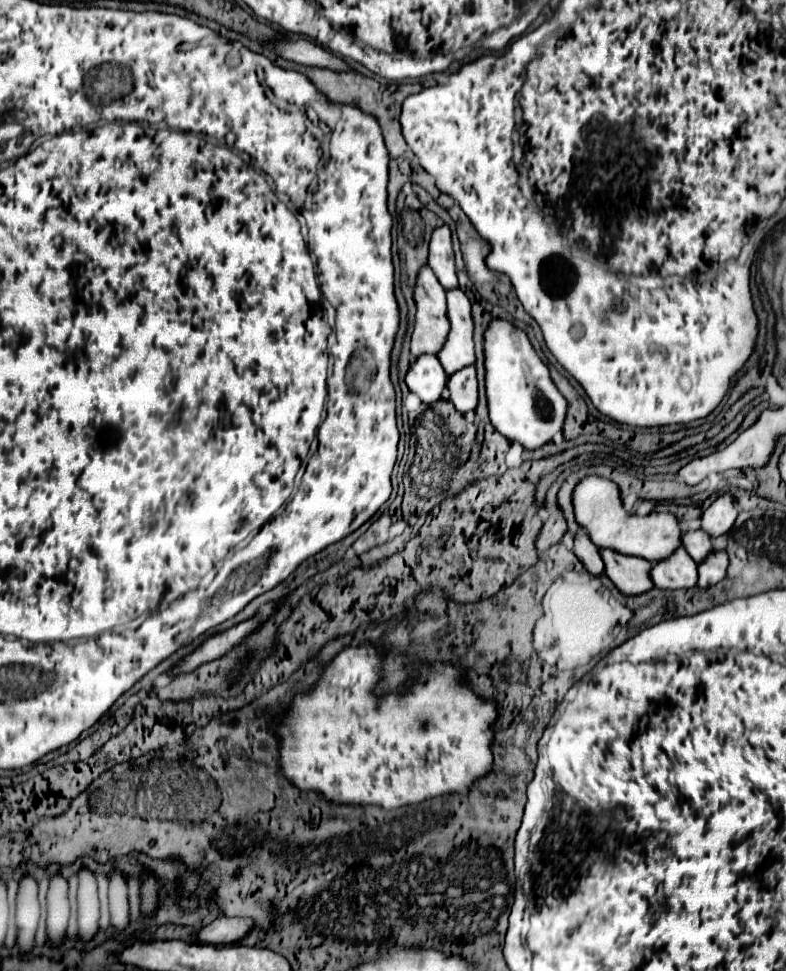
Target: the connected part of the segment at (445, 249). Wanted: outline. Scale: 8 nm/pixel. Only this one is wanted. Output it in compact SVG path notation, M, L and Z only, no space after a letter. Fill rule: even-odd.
M441 225L433 231L429 241L429 257L427 263L431 265L433 273L437 275L439 283L449 289L457 287L455 263L453 263L453 245L451 245L451 229L449 225Z

